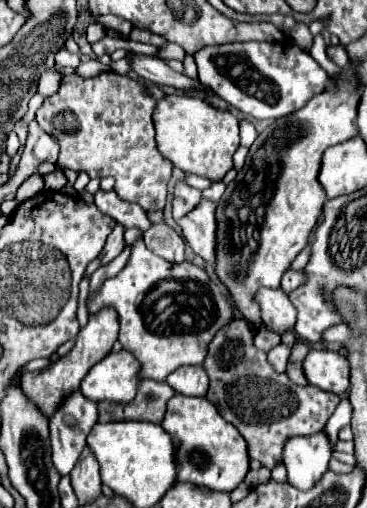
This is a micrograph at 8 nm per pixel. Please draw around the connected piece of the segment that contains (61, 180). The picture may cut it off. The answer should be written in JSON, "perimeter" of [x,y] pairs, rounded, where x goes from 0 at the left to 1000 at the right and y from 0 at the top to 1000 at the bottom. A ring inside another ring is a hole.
{"perimeter":[[[166,335],[114,346],[123,356],[120,374],[136,378],[161,378],[188,362],[188,356]]]}

